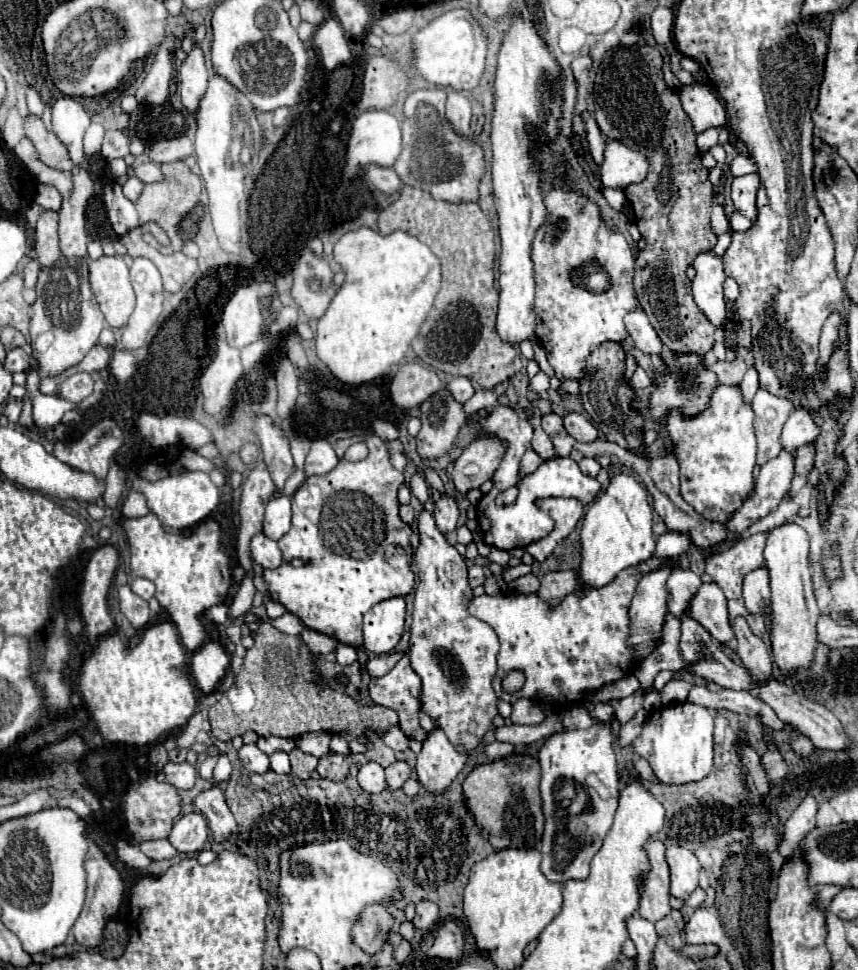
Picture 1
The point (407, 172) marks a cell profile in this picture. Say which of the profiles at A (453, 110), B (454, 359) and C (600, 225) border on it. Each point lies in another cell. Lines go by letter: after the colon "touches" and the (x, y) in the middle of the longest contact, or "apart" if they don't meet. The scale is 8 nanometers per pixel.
A: touches (451, 127)
B: touches (438, 199)
C: apart

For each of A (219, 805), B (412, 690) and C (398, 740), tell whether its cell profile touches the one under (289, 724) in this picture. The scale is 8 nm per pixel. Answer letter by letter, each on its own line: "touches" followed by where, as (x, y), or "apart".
A: apart
B: touches (390, 709)
C: touches (388, 728)

